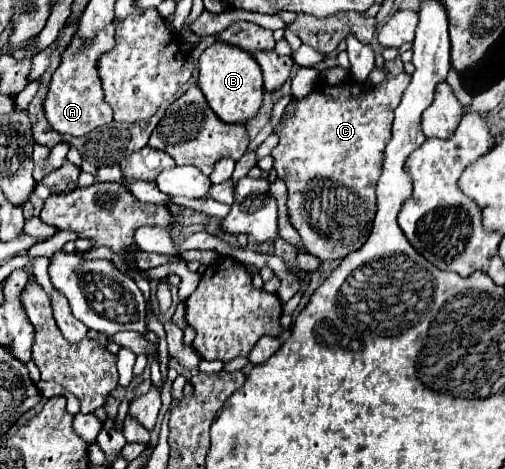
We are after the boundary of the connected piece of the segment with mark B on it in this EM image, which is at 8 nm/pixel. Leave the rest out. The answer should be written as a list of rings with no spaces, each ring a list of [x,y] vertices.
[[[216,40],[198,58],[198,88],[204,92],[210,108],[224,122],[248,122],[262,104],[262,70],[252,54],[238,46]]]

